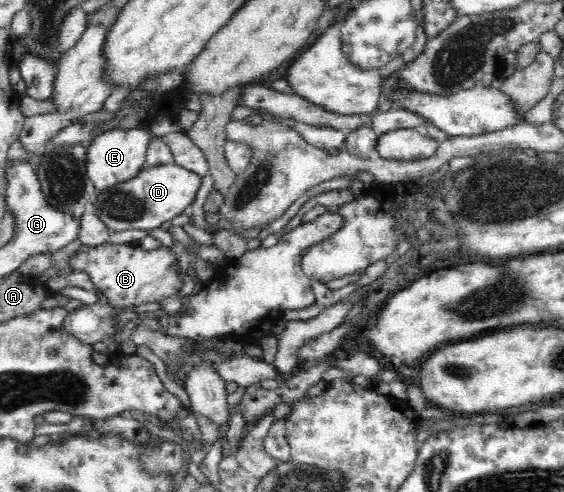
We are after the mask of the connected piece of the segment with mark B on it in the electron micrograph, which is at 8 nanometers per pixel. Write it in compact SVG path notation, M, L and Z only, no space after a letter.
M82 244L71 256L69 270L85 271L91 280L107 295L107 301L119 308L141 306L148 302L164 301L169 295L176 295L183 282L179 279L179 262L171 247L159 246L144 250L139 244L101 244L95 247Z

